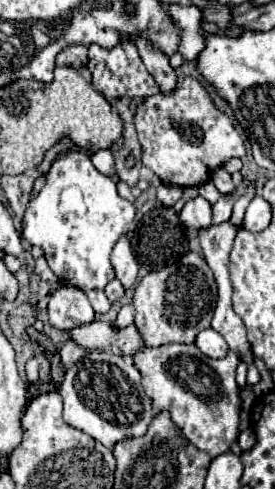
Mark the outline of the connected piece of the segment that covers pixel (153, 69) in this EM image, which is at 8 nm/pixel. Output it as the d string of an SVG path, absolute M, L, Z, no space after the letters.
M134 43L140 51L140 57L148 69L148 73L156 79L162 93L172 93L176 89L176 73L168 63L168 57L160 51L150 51L146 43Z

